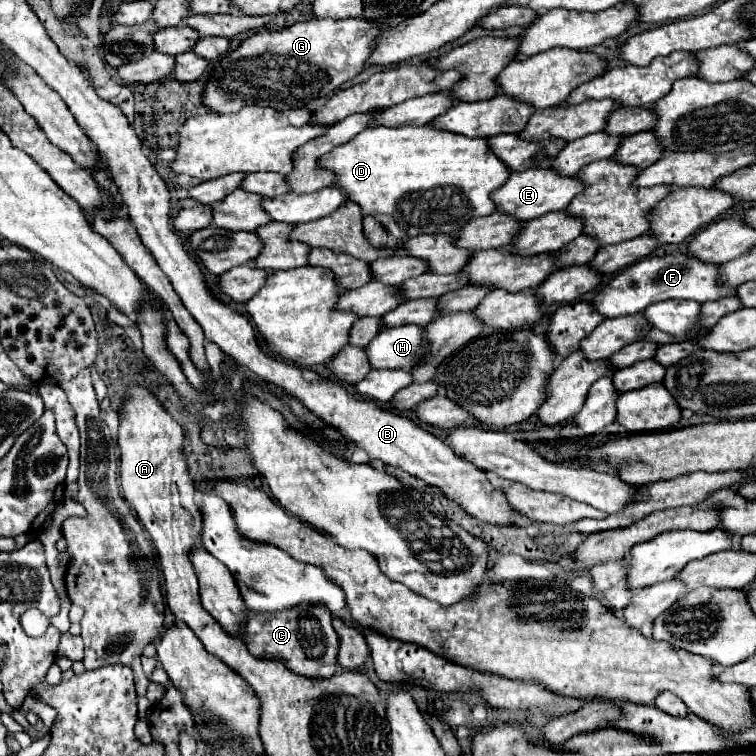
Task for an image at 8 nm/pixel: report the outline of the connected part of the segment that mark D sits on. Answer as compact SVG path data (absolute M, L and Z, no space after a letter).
M431 123L413 127L369 127L369 131L361 131L353 141L337 147L337 151L323 155L321 165L337 173L335 185L349 191L349 199L361 205L363 215L375 215L395 239L409 239L423 233L459 233L471 219L491 215L497 209L491 193L503 187L511 175L511 169L493 155L487 137L471 139L441 131Z

